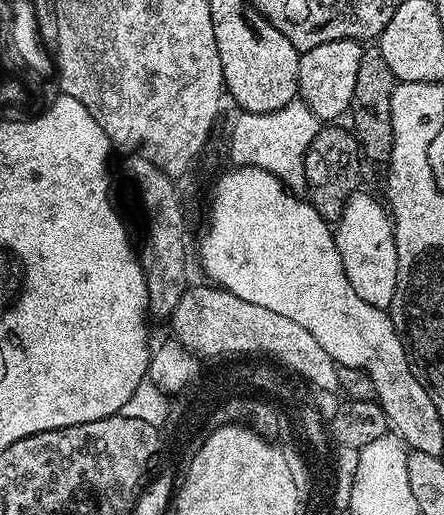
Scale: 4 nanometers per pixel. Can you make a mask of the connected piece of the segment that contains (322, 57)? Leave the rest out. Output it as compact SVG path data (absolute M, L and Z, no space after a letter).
M341 39L340 41L324 41L324 45L316 45L312 49L301 52L298 56L298 94L301 102L316 113L319 121L338 121L350 109L352 93L356 93L356 72L360 70L360 57L364 50L363 44L356 39Z

